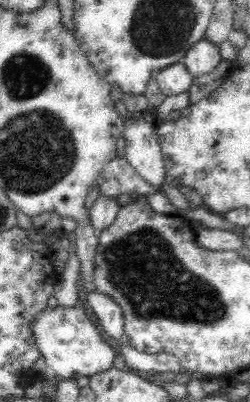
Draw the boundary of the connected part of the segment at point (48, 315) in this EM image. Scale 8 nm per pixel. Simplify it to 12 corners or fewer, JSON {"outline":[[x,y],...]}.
{"outline":[[50,302],[31,321],[50,374],[111,369],[115,350],[82,306]]}

